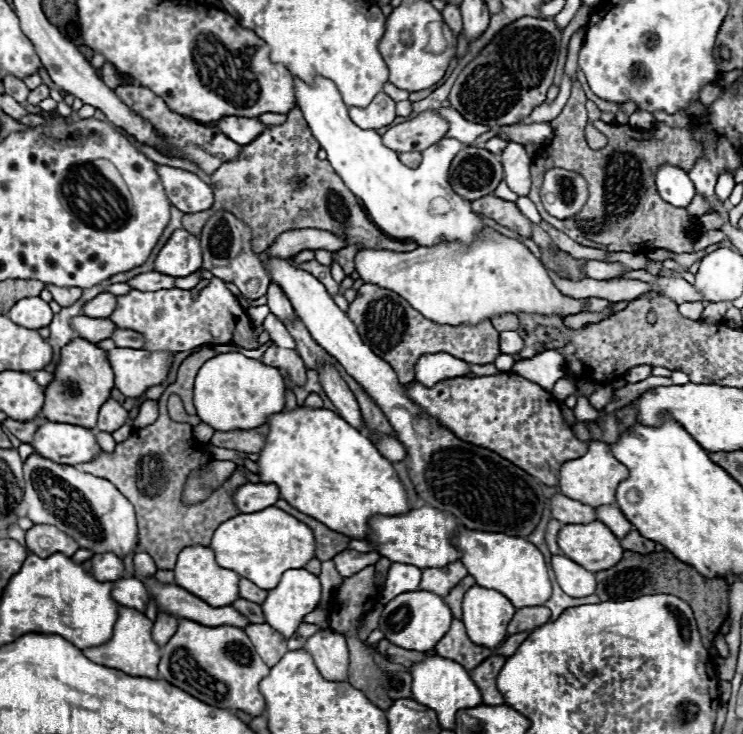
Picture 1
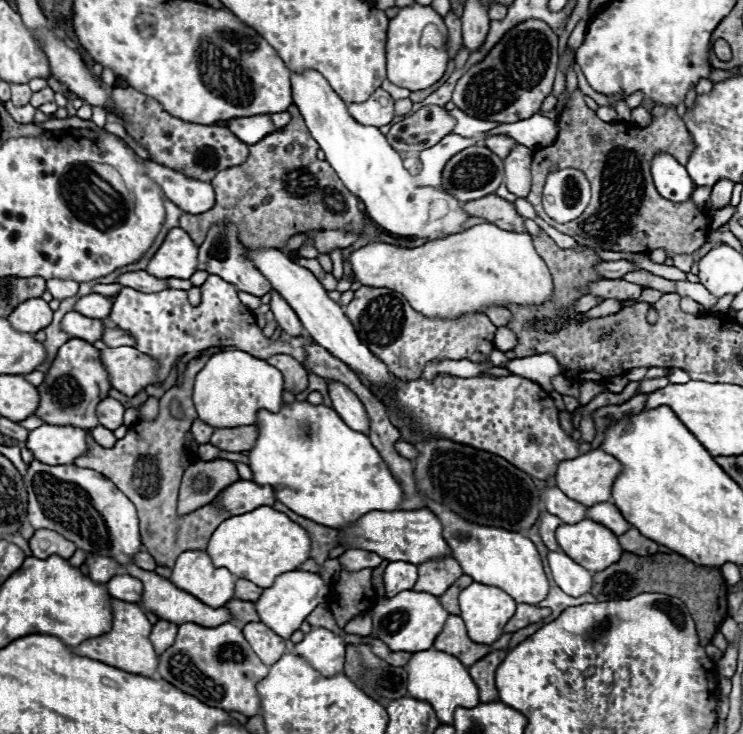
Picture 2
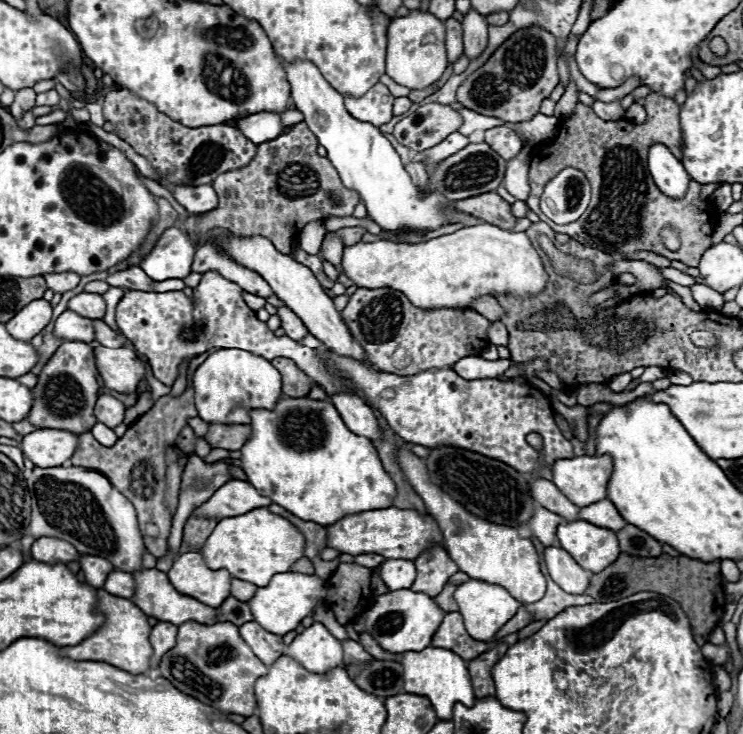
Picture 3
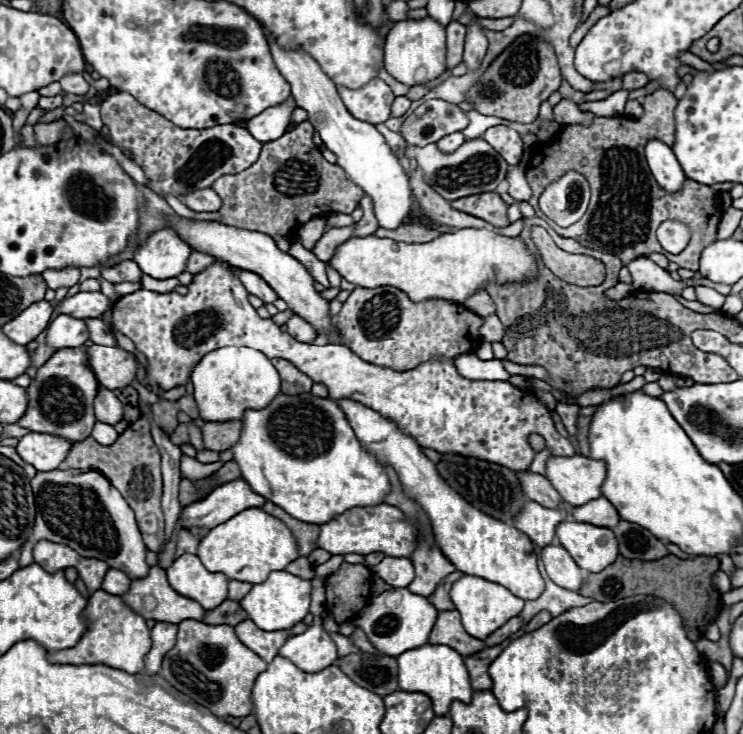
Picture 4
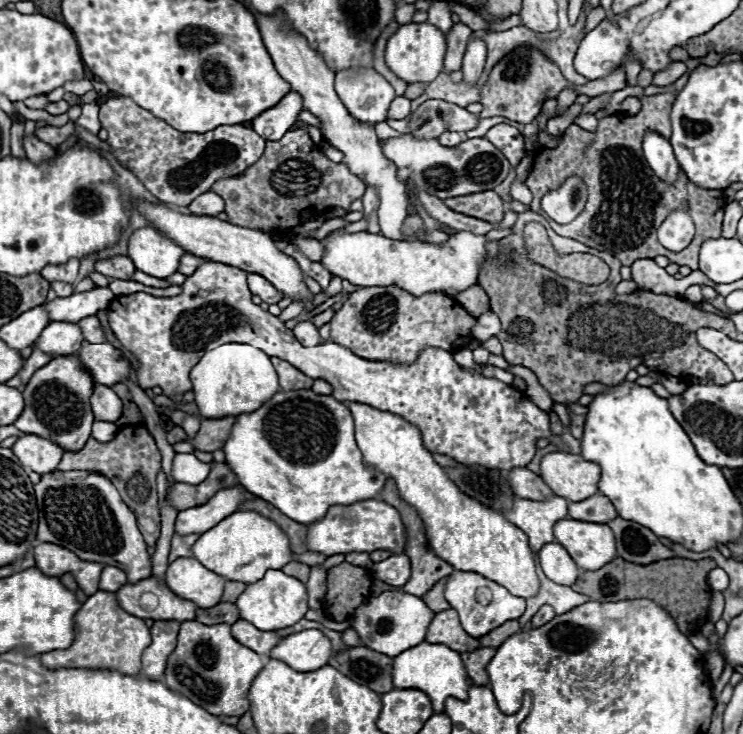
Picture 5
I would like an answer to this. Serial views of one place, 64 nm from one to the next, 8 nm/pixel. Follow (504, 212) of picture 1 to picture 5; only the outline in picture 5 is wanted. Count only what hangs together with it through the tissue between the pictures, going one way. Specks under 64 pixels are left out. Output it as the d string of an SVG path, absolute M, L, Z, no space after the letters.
M494 190L468 194L468 196L456 196L452 200L444 200L448 208L454 212L464 212L466 216L476 216L480 220L500 224L504 218L504 202Z

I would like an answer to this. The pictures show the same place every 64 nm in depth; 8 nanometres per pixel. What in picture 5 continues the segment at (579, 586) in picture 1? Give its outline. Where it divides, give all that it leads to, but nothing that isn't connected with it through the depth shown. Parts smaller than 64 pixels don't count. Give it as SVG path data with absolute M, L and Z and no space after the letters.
M556 542L544 544L542 550L538 552L538 560L540 560L540 566L542 566L544 574L556 584L572 586L580 576L580 568L576 566L576 562Z

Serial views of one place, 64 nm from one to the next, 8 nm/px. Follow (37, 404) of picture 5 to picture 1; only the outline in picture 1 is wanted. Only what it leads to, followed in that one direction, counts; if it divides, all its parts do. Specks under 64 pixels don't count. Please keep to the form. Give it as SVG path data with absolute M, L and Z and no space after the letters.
M74 338L70 344L62 348L62 358L56 368L56 378L50 386L46 386L46 400L42 408L42 416L50 422L76 424L84 428L94 428L98 420L98 412L102 404L110 398L110 390L114 388L114 372L108 362L108 352L98 344L88 342L84 338Z

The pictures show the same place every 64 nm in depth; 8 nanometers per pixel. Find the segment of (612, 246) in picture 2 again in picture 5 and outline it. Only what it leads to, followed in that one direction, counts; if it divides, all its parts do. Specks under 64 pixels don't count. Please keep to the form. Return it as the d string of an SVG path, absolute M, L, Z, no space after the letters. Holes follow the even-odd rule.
M670 92L644 96L642 98L644 106L638 112L638 116L600 118L598 128L594 132L582 130L576 124L568 126L566 132L562 134L560 144L554 150L542 150L532 164L532 170L526 178L526 184L534 194L530 208L542 216L544 212L540 208L540 196L544 196L544 192L552 188L558 188L566 178L580 176L588 184L590 198L586 202L586 208L572 224L566 226L550 220L550 226L556 234L584 242L586 246L596 248L600 252L612 252L612 256L616 256L624 266L632 266L632 262L640 258L654 258L662 254L668 256L670 262L678 266L688 266L692 270L698 270L700 246L708 238L720 236L726 200L724 196L718 196L720 194L718 190L698 188L686 176L680 176L676 180L676 192L674 192L674 186L660 182L642 156L642 138L646 132L652 130L662 134L664 138L670 138L672 132L670 110L674 100L676 96ZM676 208L692 208L692 220L696 229L690 246L678 254L668 252L656 238L658 226Z

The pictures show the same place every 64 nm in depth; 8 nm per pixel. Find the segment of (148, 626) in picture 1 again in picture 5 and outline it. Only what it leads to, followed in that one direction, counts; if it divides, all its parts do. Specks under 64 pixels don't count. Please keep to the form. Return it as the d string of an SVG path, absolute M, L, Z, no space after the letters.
M98 590L92 594L78 614L76 620L76 640L66 650L52 650L44 652L42 664L46 668L104 668L104 670L116 670L126 676L134 676L140 672L142 652L150 646L150 630L142 618L136 618L128 612L124 612L116 600L116 594Z

